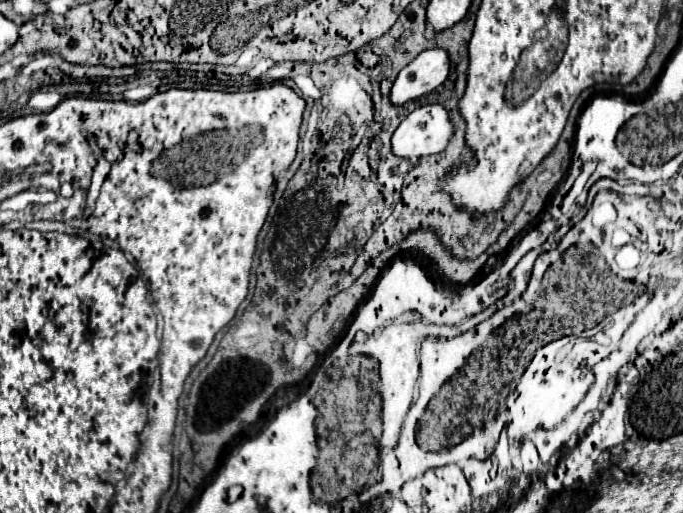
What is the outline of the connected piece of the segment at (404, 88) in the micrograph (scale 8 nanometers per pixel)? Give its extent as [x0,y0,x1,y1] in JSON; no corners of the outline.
[391,49,451,105]

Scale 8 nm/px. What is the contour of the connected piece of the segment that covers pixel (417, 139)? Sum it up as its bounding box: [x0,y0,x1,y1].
[393,103,455,159]

